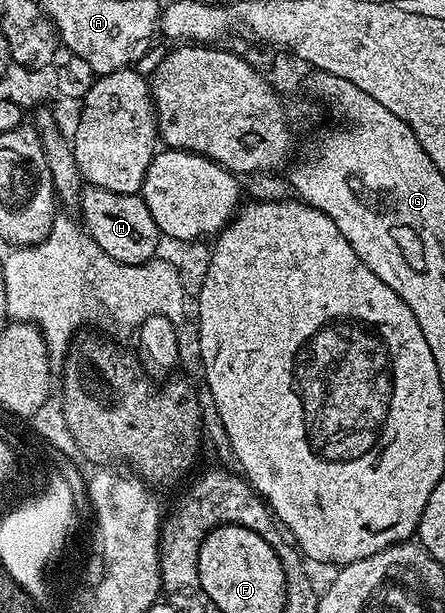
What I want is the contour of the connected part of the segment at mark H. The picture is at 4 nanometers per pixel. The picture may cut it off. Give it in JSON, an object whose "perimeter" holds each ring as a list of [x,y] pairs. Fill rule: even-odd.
{"perimeter":[[[88,187],[80,197],[78,212],[84,216],[82,225],[88,236],[94,243],[98,243],[98,247],[102,247],[102,251],[106,251],[106,255],[110,255],[110,259],[114,259],[117,265],[144,265],[157,256],[156,248],[159,247],[160,241],[162,242],[162,234],[154,223],[154,215],[150,215],[143,197],[134,193],[115,193]]]}

